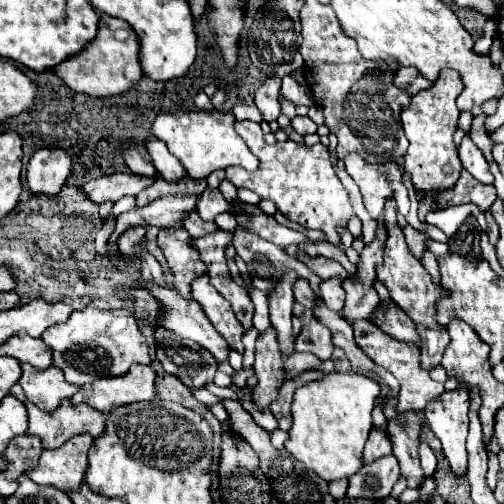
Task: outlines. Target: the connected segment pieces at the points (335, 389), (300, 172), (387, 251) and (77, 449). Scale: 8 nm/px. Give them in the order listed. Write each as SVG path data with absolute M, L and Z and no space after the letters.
M328 373L324 379L298 387L292 401L292 427L286 449L324 481L350 477L362 467L362 449L372 429L370 413L378 393L380 385L360 373Z
M236 121L234 127L238 135L244 137L250 151L260 159L260 165L254 173L248 173L246 169L240 169L240 167L228 167L226 179L236 187L244 187L258 193L262 199L272 199L282 215L300 223L306 229L322 231L332 245L342 249L338 229L348 225L350 217L354 215L354 209L352 209L348 191L344 189L342 181L334 171L334 165L330 163L328 147L324 147L322 143L316 143L312 147L296 145L292 139L266 145L264 139L260 137L258 123Z
M388 199L388 201L386 201L386 209L384 209L384 221L386 221L388 239L386 239L386 245L384 245L384 261L382 261L382 265L376 267L376 277L386 285L386 289L390 291L392 301L418 325L420 333L426 335L426 337L424 337L424 343L426 343L426 345L422 345L422 347L424 347L422 365L424 365L424 369L432 369L432 367L436 367L438 363L432 363L432 361L430 361L430 355L436 355L436 353L430 351L432 343L428 341L428 333L432 333L432 329L436 329L436 323L430 323L428 319L430 319L430 311L432 311L430 307L434 307L434 305L440 301L440 297L444 297L444 289L432 281L430 273L428 273L428 271L422 267L422 263L408 251L408 247L406 247L406 243L404 243L404 233L402 233L402 229L400 229L398 223L396 223L396 215L398 215L396 201L394 201L394 199Z
M76 435L58 449L44 449L38 465L26 475L38 485L52 485L60 491L78 489L88 467L86 455L92 441L88 435Z

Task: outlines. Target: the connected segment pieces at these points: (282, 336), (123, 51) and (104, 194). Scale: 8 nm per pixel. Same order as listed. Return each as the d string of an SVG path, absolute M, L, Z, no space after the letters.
M288 273L284 277L280 277L280 285L276 287L276 291L272 293L270 299L270 321L272 327L278 331L278 347L282 353L282 361L286 361L290 357L290 349L294 347L294 331L292 331L292 305L294 305L294 297L292 297L292 283L298 279L296 273Z
M100 15L96 39L76 57L56 65L54 71L76 93L86 93L90 97L114 97L126 93L144 77L138 53L140 53L140 39L136 31L132 31L130 25L122 19Z
M114 173L114 175L106 175L94 181L84 183L80 189L86 193L86 197L92 203L106 203L106 201L118 201L124 195L138 195L144 187L148 187L152 181L148 181L146 177L136 177L136 175L128 175L128 173Z

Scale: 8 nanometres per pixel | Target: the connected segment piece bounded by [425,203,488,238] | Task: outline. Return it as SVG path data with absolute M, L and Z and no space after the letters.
M473 203L452 206L440 212L430 211L426 215L425 221L428 224L437 226L448 238L450 238L458 231L460 225L465 221L467 213L473 213L479 223L479 227L483 231L487 231L488 226L485 213Z

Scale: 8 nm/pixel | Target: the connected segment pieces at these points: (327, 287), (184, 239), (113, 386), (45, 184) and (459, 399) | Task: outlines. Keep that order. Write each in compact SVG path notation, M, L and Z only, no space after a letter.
M326 279L326 281L320 283L322 299L324 299L326 307L334 313L340 313L342 307L344 307L344 301L346 301L346 293L344 293L340 283L342 283L340 279Z
M180 227L176 231L160 229L160 233L158 233L158 245L160 245L170 269L174 271L176 291L188 299L192 299L190 283L200 273L206 271L206 265L200 259L198 249L190 241L192 241L192 237L184 227Z
M132 365L130 371L120 377L108 377L82 385L72 397L72 403L88 403L98 411L110 411L118 405L148 401L154 397L154 377L156 371L150 365Z
M38 149L28 163L28 185L32 195L56 197L72 171L72 163L62 149Z
M468 389L444 391L436 403L424 409L426 421L442 441L442 451L456 475L466 473L466 435L468 435Z

